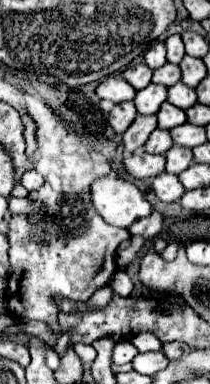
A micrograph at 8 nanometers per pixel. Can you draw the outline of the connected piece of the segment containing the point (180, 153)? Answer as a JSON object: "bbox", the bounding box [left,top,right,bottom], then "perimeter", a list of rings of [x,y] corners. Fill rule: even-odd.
{"bbox":[165,144,193,174],"perimeter":[[[175,144],[171,150],[165,152],[165,158],[167,158],[167,172],[169,174],[181,174],[185,168],[191,166],[193,152],[185,146]]]}

